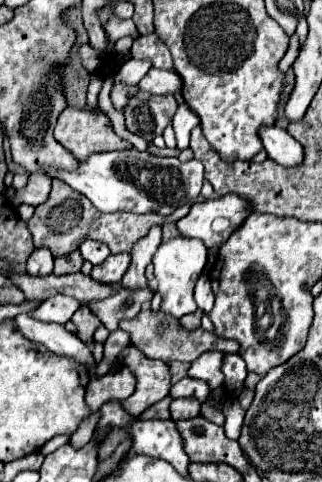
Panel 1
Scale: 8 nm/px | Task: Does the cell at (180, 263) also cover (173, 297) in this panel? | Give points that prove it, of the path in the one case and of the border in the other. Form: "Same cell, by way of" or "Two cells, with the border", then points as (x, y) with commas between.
Same cell, by way of (184, 280)

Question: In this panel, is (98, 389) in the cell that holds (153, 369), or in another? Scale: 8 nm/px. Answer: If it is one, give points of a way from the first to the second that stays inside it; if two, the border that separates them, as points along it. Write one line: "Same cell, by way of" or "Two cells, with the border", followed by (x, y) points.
Two cells, with the border (121, 365), (127, 365), (136, 374), (137, 379), (136, 388), (133, 392), (133, 395), (129, 396), (129, 398), (127, 398), (125, 401), (122, 401)

